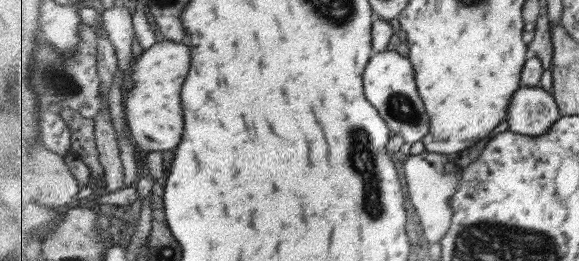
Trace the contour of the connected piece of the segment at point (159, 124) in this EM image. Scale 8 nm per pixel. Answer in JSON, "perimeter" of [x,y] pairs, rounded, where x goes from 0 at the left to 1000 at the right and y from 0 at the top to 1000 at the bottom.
{"perimeter":[[[280,157],[249,192],[230,238],[225,326],[206,395],[218,433],[221,498],[237,571],[261,579],[301,579],[316,540],[320,425],[316,425],[316,318],[330,272],[330,188],[316,161]]]}

